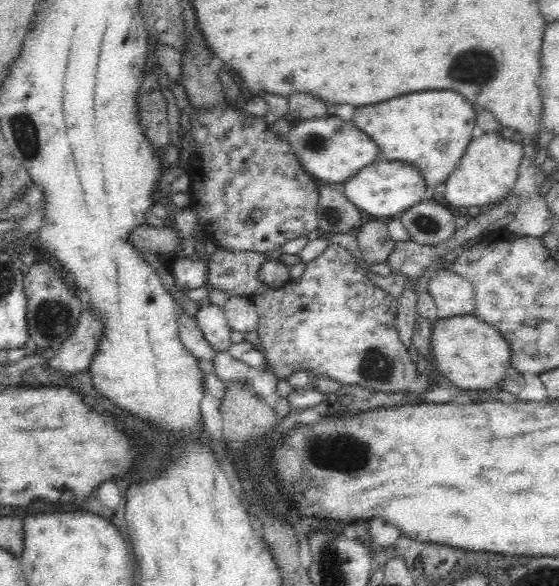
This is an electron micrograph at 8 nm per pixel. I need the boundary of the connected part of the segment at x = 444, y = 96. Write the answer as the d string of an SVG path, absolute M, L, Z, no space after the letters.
M425 90L357 107L352 121L375 141L380 154L389 161L411 162L420 170L426 187L435 188L444 184L472 141L476 109L455 90Z

